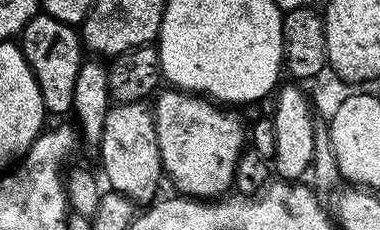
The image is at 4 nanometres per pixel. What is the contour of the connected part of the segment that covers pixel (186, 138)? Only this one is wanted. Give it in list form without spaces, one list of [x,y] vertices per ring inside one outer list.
[[[165,89],[160,92],[156,96],[157,104],[152,104],[151,110],[153,113],[153,120],[155,121],[155,133],[157,134],[157,140],[159,141],[159,157],[161,158],[161,166],[163,168],[164,174],[166,176],[169,175],[173,178],[173,183],[177,186],[176,190],[180,192],[180,194],[186,197],[196,197],[198,199],[203,199],[206,201],[216,200],[218,197],[224,196],[226,194],[225,191],[234,186],[237,173],[236,173],[236,165],[240,160],[242,152],[246,150],[247,147],[247,131],[241,128],[241,123],[236,119],[233,115],[228,115],[228,110],[222,109],[216,102],[210,101],[205,97],[198,97],[196,94],[190,93],[188,91],[179,91],[176,89]]]

